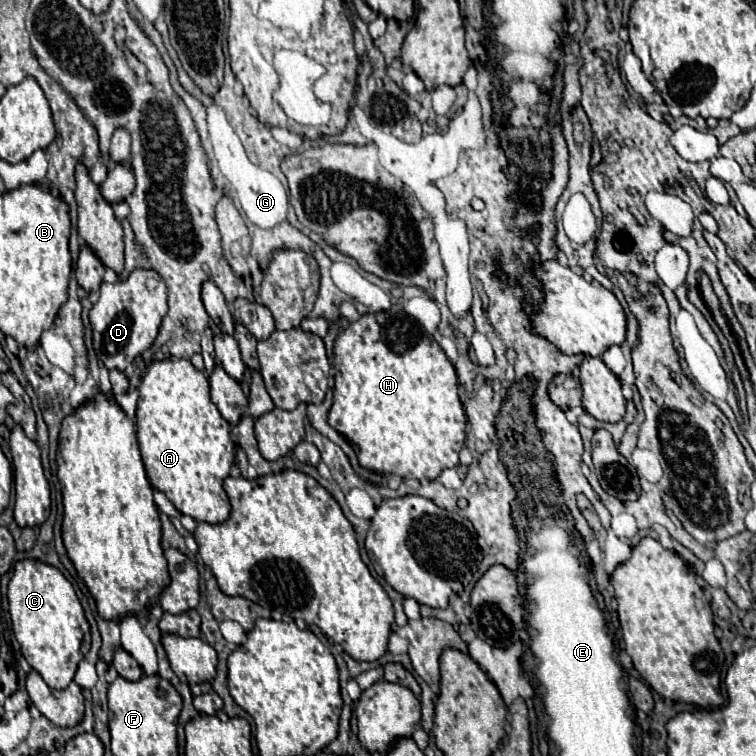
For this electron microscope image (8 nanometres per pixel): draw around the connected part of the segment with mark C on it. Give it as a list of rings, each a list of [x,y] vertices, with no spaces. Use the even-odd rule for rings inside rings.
[[[36,560],[16,562],[8,582],[8,612],[20,652],[32,670],[36,670],[50,688],[68,688],[82,660],[82,638],[90,630],[70,582],[48,564]]]

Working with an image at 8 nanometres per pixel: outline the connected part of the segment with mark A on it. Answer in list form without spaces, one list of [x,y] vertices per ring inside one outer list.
[[[190,360],[152,362],[138,386],[136,432],[148,480],[154,488],[166,494],[178,512],[192,516],[196,522],[208,524],[222,524],[230,516],[230,502],[222,482],[228,478],[230,466],[234,464],[234,442],[230,440],[230,424],[210,400],[210,384],[202,370],[196,370]]]

